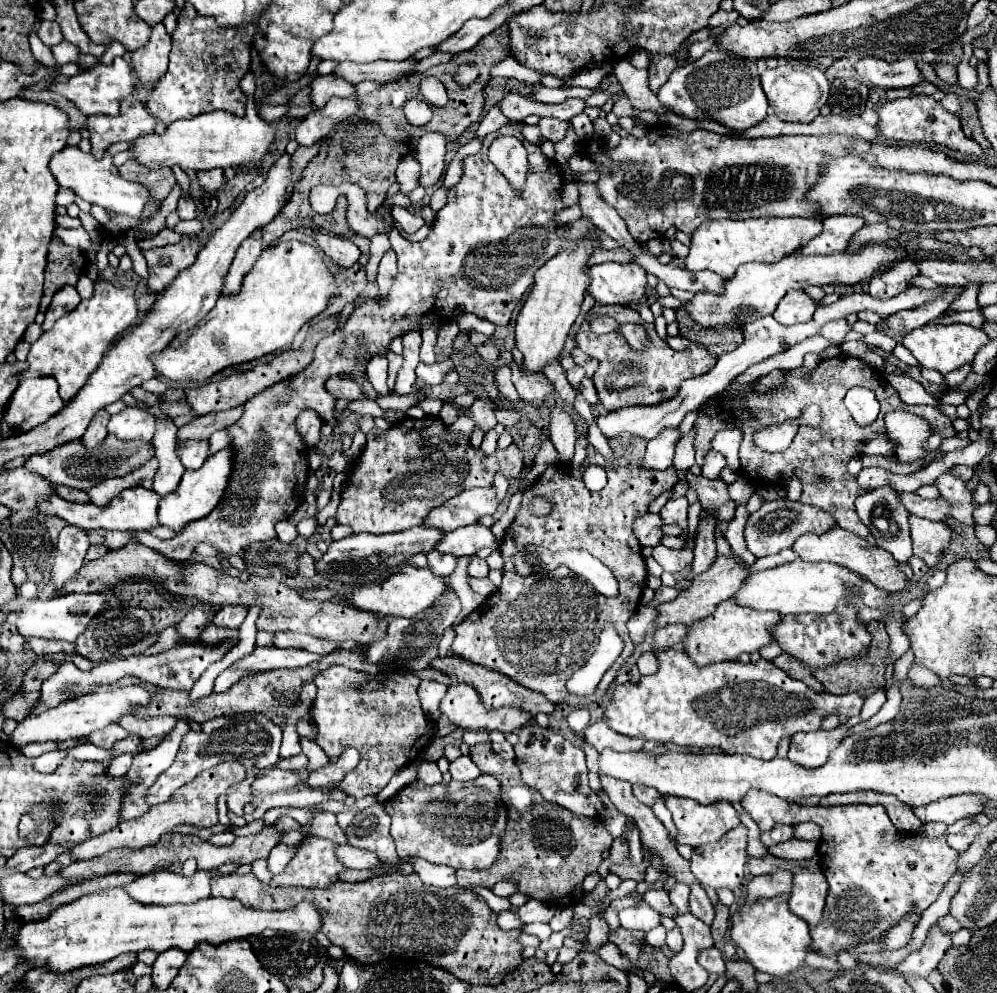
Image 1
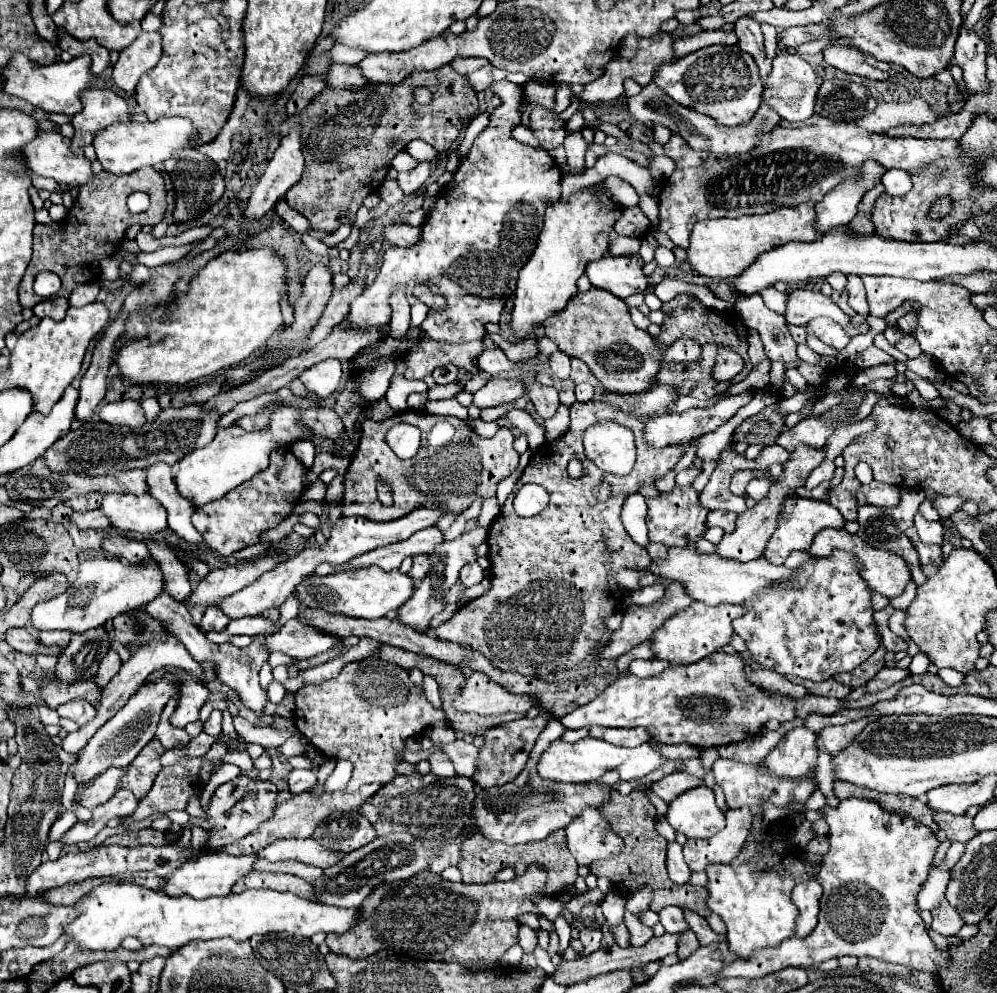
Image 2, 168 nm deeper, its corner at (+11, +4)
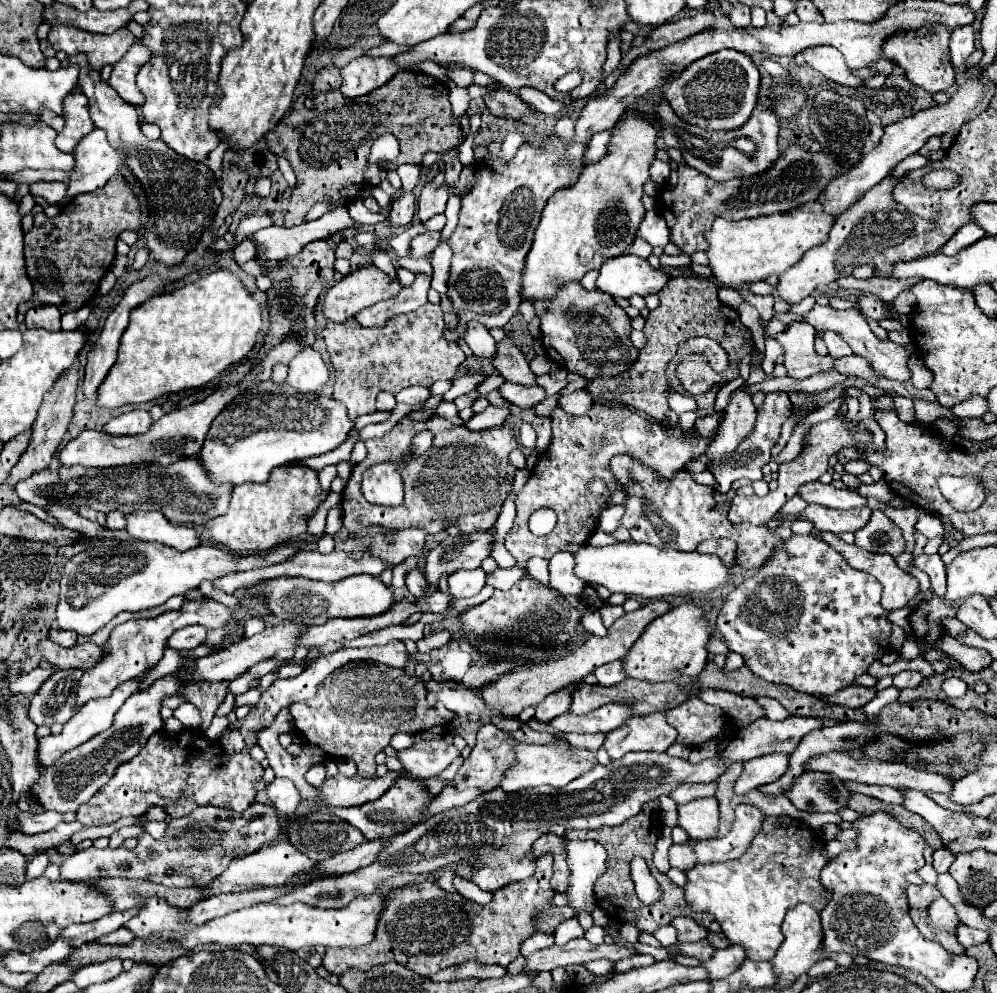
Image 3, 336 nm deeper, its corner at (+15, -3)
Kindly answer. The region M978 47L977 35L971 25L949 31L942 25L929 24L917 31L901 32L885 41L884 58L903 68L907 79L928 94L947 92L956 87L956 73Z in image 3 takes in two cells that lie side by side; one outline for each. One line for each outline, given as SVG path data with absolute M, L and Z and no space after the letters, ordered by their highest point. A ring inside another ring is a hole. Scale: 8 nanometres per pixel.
M936 24L926 25L917 31L901 32L885 41L884 58L903 68L907 79L930 95L951 91L956 87L958 70L951 63L950 37L951 31Z
M971 25L958 27L951 31L950 58L952 65L961 71L964 61L978 47L977 35Z

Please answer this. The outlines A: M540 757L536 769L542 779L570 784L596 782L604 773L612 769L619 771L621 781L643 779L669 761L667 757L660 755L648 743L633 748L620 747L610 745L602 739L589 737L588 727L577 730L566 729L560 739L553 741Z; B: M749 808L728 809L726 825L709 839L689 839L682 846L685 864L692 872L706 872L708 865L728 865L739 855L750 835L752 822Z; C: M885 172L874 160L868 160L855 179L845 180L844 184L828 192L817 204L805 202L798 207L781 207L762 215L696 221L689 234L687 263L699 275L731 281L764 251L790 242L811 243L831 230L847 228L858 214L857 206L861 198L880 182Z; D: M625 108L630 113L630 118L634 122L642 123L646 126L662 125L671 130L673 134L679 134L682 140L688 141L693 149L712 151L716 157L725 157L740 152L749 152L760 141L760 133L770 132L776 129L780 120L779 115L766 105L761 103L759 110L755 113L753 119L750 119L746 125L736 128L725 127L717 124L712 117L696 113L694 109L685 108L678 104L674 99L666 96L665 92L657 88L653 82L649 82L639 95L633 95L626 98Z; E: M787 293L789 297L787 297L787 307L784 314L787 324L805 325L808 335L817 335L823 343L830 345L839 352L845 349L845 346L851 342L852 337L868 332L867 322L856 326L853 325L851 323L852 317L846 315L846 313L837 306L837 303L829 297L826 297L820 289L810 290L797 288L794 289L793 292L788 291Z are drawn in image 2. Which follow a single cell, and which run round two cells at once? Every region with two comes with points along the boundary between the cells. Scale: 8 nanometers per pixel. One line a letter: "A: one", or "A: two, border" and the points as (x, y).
A: two, border (588, 737), (574, 743), (559, 739)
B: one
C: two, border (814, 204), (816, 218), (813, 222), (813, 228), (818, 235)
D: one
E: two, border (805, 325), (817, 316), (829, 316), (838, 322), (851, 338)

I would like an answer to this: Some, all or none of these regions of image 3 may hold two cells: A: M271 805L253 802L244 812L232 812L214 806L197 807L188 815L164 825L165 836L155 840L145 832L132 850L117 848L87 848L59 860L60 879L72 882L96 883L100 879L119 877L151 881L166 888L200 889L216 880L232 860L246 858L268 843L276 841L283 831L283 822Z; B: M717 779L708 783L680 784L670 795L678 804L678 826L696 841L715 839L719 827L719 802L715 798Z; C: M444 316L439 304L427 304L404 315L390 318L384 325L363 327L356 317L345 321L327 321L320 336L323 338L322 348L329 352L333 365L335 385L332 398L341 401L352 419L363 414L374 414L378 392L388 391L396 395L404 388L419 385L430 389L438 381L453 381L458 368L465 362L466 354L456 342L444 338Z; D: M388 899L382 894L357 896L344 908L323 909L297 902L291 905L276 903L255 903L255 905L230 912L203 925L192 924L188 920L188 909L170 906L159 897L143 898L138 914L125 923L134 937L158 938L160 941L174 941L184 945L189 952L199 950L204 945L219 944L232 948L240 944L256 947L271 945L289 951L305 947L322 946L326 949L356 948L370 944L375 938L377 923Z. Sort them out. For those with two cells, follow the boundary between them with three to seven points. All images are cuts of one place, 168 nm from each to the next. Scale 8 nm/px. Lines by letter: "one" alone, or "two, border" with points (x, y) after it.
A: one
B: two, border (714, 797), (699, 797), (678, 805)
C: one
D: one

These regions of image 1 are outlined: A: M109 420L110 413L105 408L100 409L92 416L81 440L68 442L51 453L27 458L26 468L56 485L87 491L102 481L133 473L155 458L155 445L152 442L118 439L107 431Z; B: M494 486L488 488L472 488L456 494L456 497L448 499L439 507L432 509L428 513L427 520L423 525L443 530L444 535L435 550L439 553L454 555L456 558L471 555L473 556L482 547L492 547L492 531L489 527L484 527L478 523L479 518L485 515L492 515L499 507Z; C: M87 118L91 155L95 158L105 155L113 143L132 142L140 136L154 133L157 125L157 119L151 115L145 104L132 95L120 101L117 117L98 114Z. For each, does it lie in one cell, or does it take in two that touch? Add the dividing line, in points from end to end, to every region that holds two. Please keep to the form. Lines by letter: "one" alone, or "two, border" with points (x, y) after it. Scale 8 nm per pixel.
A: two, border (109, 432), (103, 438), (103, 441), (93, 449), (86, 447), (81, 442), (81, 439)
B: two, border (477, 522), (460, 527), (444, 532)
C: one

